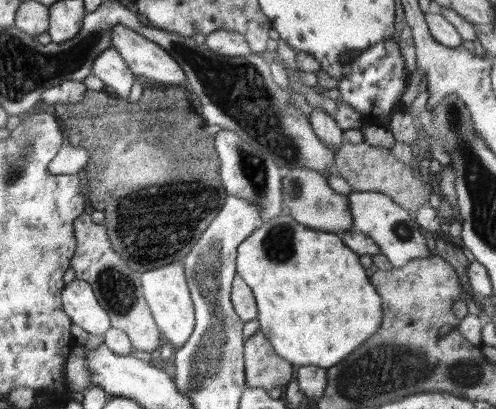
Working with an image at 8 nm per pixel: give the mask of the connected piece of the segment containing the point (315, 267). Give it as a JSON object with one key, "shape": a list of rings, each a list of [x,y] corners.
{"shape":[[[280,215],[268,222],[261,223],[246,240],[240,243],[237,249],[237,276],[250,286],[257,302],[257,320],[260,323],[260,331],[266,335],[274,348],[274,352],[290,362],[294,368],[301,366],[320,366],[328,369],[331,366],[342,362],[348,354],[352,354],[360,344],[364,344],[370,336],[374,336],[380,328],[383,320],[382,299],[377,292],[377,288],[370,283],[369,272],[362,267],[359,262],[359,255],[356,255],[344,242],[340,235],[328,231],[319,231],[310,227],[298,224],[290,215]]]}

